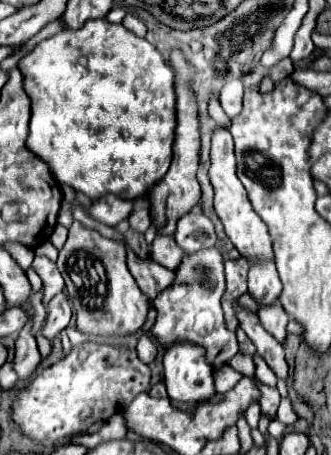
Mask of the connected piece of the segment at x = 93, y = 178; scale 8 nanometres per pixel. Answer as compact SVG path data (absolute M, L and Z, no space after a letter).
M92 19L92 21L86 21L76 31L66 29L66 31L56 33L50 39L40 41L34 47L34 51L28 53L18 65L20 65L20 71L26 75L24 91L32 99L30 137L28 137L26 145L28 145L30 151L34 151L40 159L44 159L50 165L50 171L52 171L52 175L58 183L66 183L66 185L74 187L76 191L86 193L92 201L96 201L96 199L100 199L108 193L114 193L120 199L134 201L136 197L142 197L144 193L148 193L148 189L164 177L164 173L168 171L168 165L172 161L172 141L174 141L174 135L176 135L176 131L174 131L176 129L176 91L174 91L174 71L154 45L150 45L142 37L136 37L124 25L114 25L106 19Z

